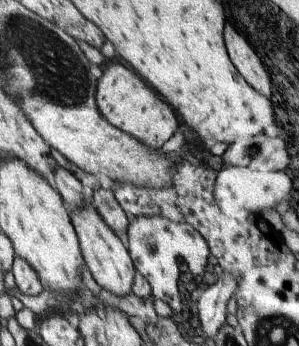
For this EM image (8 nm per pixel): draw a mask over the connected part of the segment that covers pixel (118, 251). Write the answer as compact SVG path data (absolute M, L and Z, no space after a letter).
M86 199L86 205L80 205L70 214L70 223L74 226L74 231L80 241L80 251L84 257L84 263L90 269L96 283L113 293L118 297L126 297L132 291L134 275L136 275L134 261L130 253L124 246L124 243L118 238L118 235L102 221L100 213L96 211L93 201Z

